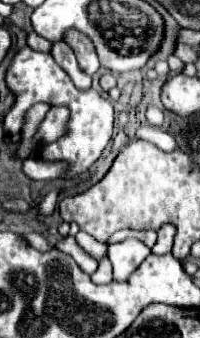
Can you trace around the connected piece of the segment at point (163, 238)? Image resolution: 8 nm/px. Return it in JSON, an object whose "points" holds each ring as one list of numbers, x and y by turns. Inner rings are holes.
{"points":[[164,225,164,229,160,229,158,233,158,243,152,247,152,253,154,255,164,255,164,253,170,253,172,249,172,225]]}

